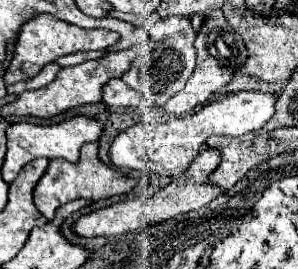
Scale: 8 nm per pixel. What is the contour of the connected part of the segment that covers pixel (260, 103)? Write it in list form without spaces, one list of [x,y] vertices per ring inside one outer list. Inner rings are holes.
[[[235,92],[225,100],[217,100],[207,104],[201,112],[177,118],[167,124],[135,124],[121,132],[111,148],[109,158],[117,168],[123,170],[149,170],[159,176],[181,176],[191,160],[199,154],[201,146],[213,134],[223,136],[243,136],[253,130],[263,128],[263,124],[275,112],[275,96],[263,92]]]

